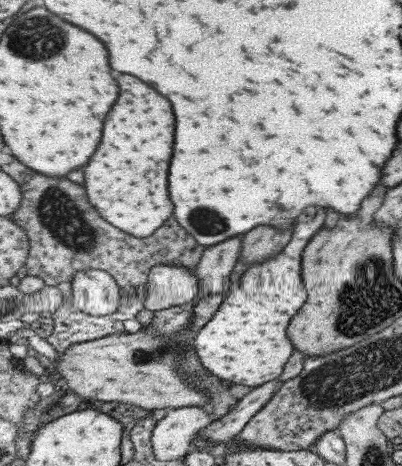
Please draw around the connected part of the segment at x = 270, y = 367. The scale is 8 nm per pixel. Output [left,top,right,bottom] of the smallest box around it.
[196,209,324,388]

